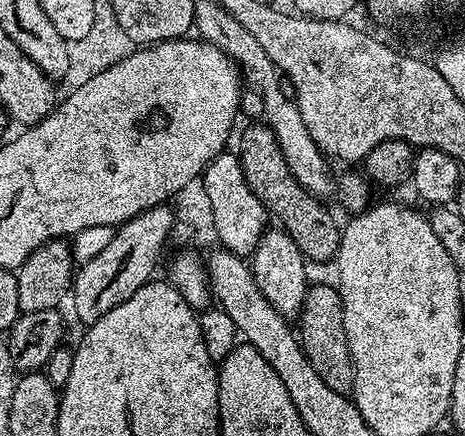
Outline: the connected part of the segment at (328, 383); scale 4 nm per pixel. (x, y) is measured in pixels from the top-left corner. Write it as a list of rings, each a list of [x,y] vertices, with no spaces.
[[[312,284],[308,288],[303,310],[297,318],[297,336],[313,371],[321,375],[325,387],[344,395],[354,394],[355,364],[349,351],[349,339],[345,335],[345,311],[341,295],[334,284]]]

